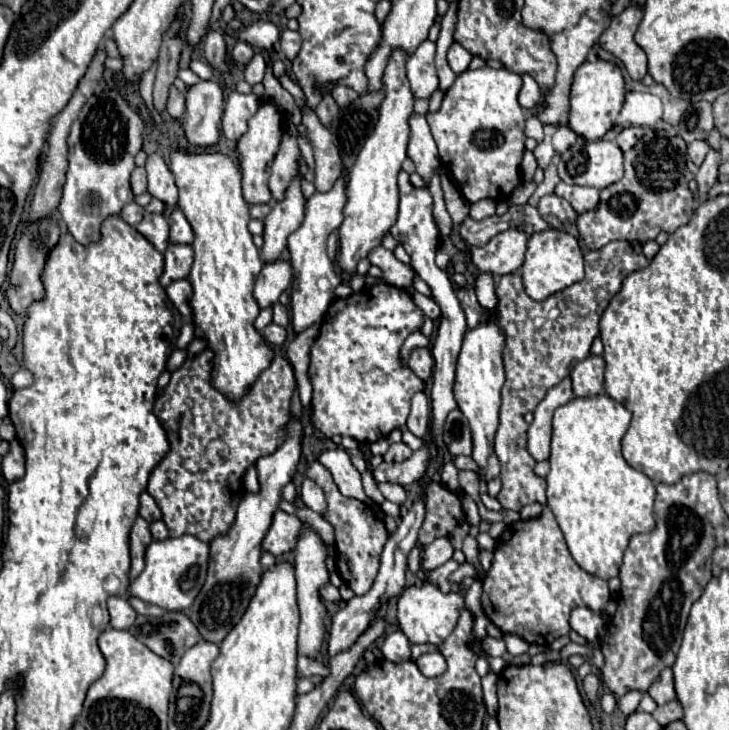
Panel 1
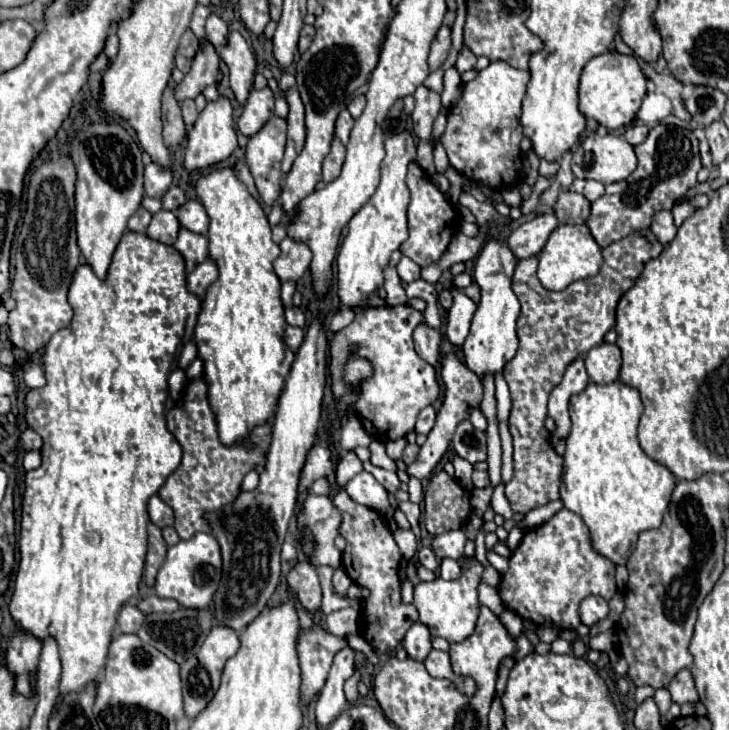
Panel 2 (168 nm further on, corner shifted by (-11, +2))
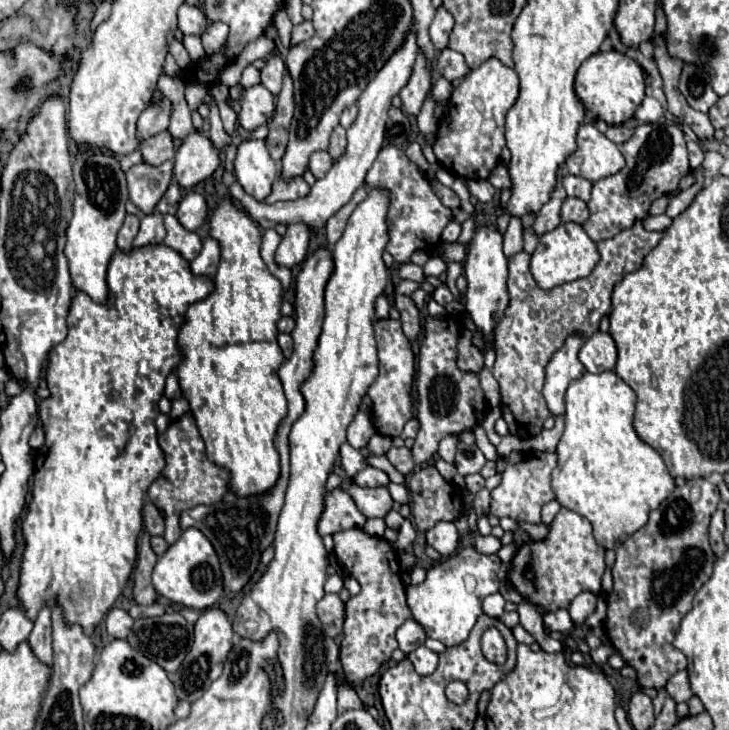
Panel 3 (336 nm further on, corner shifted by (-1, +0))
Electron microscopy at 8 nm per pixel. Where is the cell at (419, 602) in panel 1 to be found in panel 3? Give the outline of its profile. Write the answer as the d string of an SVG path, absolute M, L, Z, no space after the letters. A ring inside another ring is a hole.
M464 548L444 558L440 564L428 570L422 584L406 588L406 602L412 618L426 630L430 638L436 638L446 646L462 644L474 628L476 618L482 614L482 600L488 594L500 590L498 570L500 558L496 554L486 556L476 552L474 548Z

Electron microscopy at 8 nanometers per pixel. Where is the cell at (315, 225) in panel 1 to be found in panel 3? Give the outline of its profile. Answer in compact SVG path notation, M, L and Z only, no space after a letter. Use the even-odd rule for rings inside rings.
M410 30L402 42L402 46L398 46L398 50L388 58L388 62L382 66L382 70L372 78L372 82L368 82L366 90L360 94L358 98L358 118L354 120L354 124L348 128L348 146L346 152L336 158L332 162L332 168L328 170L328 174L320 180L316 180L316 184L310 188L310 192L304 198L298 200L288 200L288 202L276 202L276 204L264 204L264 202L256 202L252 196L248 196L242 186L238 182L234 182L228 192L230 196L242 204L242 208L264 228L276 228L276 224L306 224L310 232L318 232L330 216L334 216L344 204L348 204L354 196L354 192L364 186L366 180L366 172L372 166L372 162L376 160L378 152L382 150L382 140L384 140L384 124L388 118L388 108L390 102L396 94L400 94L400 90L406 86L406 82L410 80L410 74L414 70L414 62L418 56L418 44L416 44L416 30Z

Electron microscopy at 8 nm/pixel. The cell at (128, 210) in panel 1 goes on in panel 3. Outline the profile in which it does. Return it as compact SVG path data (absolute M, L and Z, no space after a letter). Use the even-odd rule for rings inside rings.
M126 214L126 220L124 220L124 224L122 224L120 232L118 232L118 248L120 248L120 250L124 250L124 252L132 250L132 240L134 240L136 234L138 234L138 226L140 226L138 216Z

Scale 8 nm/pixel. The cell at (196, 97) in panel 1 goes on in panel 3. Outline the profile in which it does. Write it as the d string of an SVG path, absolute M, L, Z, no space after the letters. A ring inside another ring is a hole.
M194 130L184 138L182 146L176 152L174 178L182 188L192 188L194 184L212 176L218 166L218 148L200 130Z

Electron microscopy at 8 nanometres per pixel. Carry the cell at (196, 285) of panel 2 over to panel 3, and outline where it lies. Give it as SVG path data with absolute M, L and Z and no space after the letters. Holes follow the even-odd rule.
M204 238L202 252L190 262L190 270L194 276L214 276L220 260L220 246L212 238Z

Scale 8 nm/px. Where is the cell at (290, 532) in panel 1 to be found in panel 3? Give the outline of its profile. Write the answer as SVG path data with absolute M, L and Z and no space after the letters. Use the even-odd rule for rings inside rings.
M336 488L324 498L324 510L318 520L318 534L326 536L354 526L362 528L364 522L366 522L366 516L356 508L348 492L342 488Z

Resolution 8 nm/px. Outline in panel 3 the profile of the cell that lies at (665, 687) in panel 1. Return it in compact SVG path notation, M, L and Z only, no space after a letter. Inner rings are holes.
M686 670L676 672L676 674L668 680L666 692L668 692L668 696L674 698L676 702L688 702L688 700L690 700L692 690L690 690L690 684L688 684L688 674L686 674Z

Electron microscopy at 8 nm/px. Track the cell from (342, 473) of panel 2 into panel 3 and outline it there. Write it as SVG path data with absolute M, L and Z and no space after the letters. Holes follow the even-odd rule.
M348 442L340 448L340 460L348 478L354 478L354 474L358 474L366 466L364 456L356 448L352 448Z

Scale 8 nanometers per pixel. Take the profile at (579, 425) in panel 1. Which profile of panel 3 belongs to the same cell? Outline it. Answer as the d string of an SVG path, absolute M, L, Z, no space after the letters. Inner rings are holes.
M586 372L582 378L574 380L574 382L568 386L564 400L566 400L566 414L564 414L566 428L564 428L564 434L562 434L560 444L558 444L558 448L556 448L558 466L556 466L554 472L552 472L552 490L554 490L554 494L556 494L556 500L560 502L560 506L564 506L564 508L568 508L568 510L572 510L572 512L578 512L580 516L584 516L584 518L592 524L594 538L596 538L596 542L598 542L602 548L606 548L606 550L616 550L616 546L620 544L620 540L624 540L626 536L630 536L630 534L634 534L636 530L640 530L642 526L646 526L648 514L650 514L652 510L656 510L656 508L672 494L672 490L674 490L674 480L672 480L672 476L668 474L666 464L664 464L664 460L660 458L660 454L658 454L654 448L650 448L648 444L644 444L644 442L638 438L636 430L632 428L632 416L634 416L634 410L632 410L634 404L632 404L632 400L636 400L636 394L634 394L634 390L632 390L624 380L620 380L614 372L600 372L600 374L588 374L588 372Z

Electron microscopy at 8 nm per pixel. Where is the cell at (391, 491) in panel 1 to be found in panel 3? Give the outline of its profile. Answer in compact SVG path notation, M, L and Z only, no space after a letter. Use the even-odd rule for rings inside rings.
M366 466L362 472L356 474L354 482L360 484L360 486L376 488L376 486L386 486L390 480L388 480L388 476L386 476L382 470L376 470L376 468L372 468L372 466Z

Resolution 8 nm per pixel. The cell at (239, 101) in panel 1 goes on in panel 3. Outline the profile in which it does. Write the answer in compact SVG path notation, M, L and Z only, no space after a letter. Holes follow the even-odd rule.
M252 86L244 92L240 100L240 114L238 114L238 124L252 132L260 124L268 122L274 114L274 96L264 88L264 86Z

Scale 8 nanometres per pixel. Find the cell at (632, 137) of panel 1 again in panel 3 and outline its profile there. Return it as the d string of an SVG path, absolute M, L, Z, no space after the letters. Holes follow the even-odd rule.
M608 126L606 138L610 138L614 144L624 144L626 140L632 138L632 130L626 126Z

